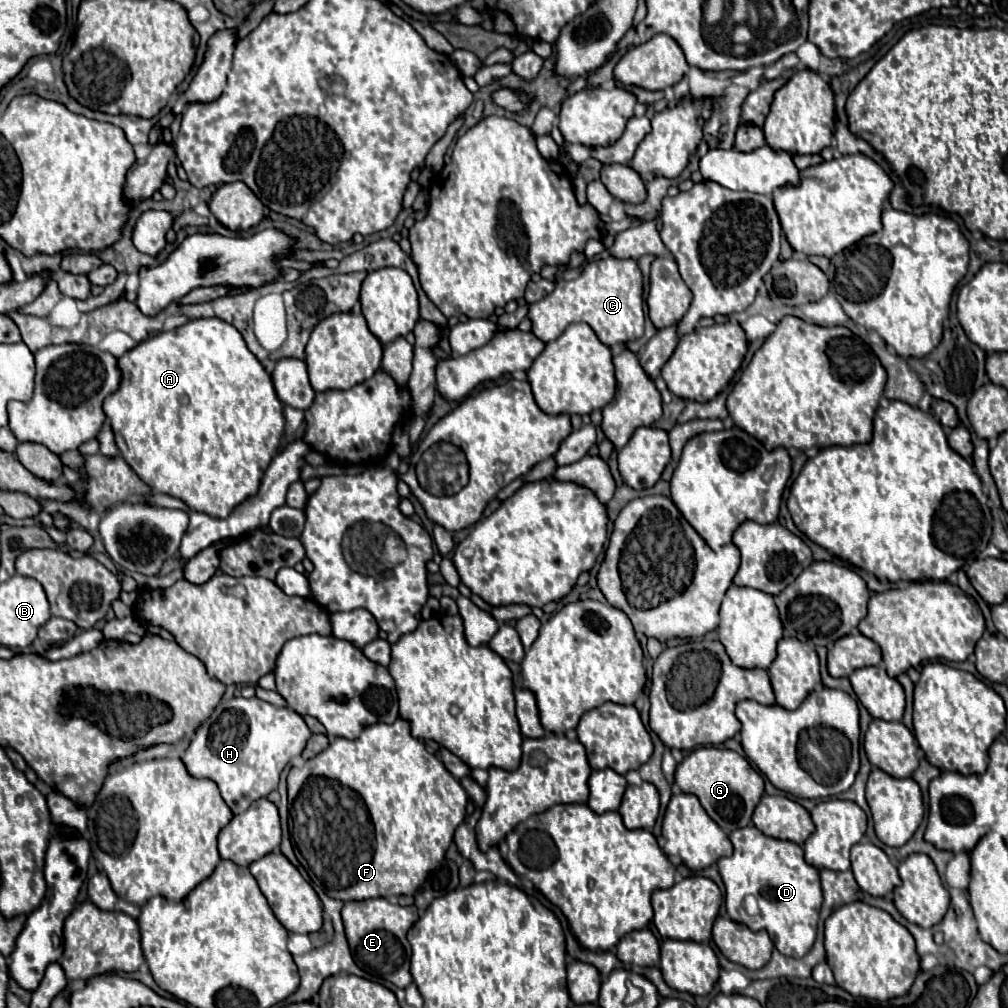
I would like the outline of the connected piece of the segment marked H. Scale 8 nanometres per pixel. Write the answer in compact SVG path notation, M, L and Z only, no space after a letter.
M231 698L221 700L221 704L213 710L213 714L197 728L195 738L189 742L189 748L183 752L181 760L187 768L187 772L193 778L209 778L219 786L219 792L233 814L245 812L251 802L257 798L265 798L271 790L279 784L279 774L289 764L291 758L299 756L311 736L311 730L307 728L305 720L289 708L277 708L269 702L263 702L259 698Z

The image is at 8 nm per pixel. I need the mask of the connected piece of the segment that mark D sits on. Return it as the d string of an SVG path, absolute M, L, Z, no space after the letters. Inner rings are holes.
M755 826L733 830L729 838L735 850L731 856L717 862L725 884L725 908L729 918L733 922L745 924L753 932L767 930L781 954L793 958L805 956L815 942L819 910L823 904L819 870L805 862L803 848L799 844L769 838ZM749 894L759 902L757 916L749 916L743 908L743 900Z

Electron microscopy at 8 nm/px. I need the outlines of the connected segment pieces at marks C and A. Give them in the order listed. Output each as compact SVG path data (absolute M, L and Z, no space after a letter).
M607 258L601 262L591 262L583 268L583 272L579 274L579 278L575 280L557 280L555 288L551 294L547 294L543 300L535 302L529 306L527 318L531 320L531 332L541 340L541 342L551 342L555 338L559 338L563 334L563 330L569 324L575 322L585 322L593 328L593 332L597 334L597 338L605 344L605 346L613 346L613 344L625 344L631 340L637 340L643 336L643 276L641 270L637 266L635 260L619 260L619 258Z
M219 318L189 320L187 324L183 324L183 326L175 328L175 330L169 330L169 332L161 332L155 338L147 338L137 348L125 352L119 358L119 368L123 372L121 386L119 386L117 392L113 392L111 396L105 398L103 410L105 410L105 416L111 420L111 428L113 428L115 442L117 442L117 448L119 448L121 456L127 460L127 464L133 468L133 472L151 490L161 492L161 494L169 494L173 498L179 498L191 510L209 514L213 518L227 518L233 512L235 506L245 502L249 496L257 494L263 473L269 466L271 458L277 454L277 448L281 444L281 436L285 432L285 418L283 418L283 406L281 406L281 402L279 402L279 398L275 394L271 376L265 372L261 362L249 352L243 336L233 326L229 326L227 322L223 322Z

